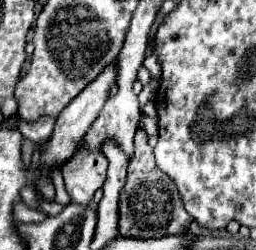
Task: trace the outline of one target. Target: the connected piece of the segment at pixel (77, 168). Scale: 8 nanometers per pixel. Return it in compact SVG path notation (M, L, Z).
M81 145L77 153L63 165L61 175L65 179L65 189L71 201L79 205L89 205L93 193L105 183L107 159L103 157L103 153L89 151Z

